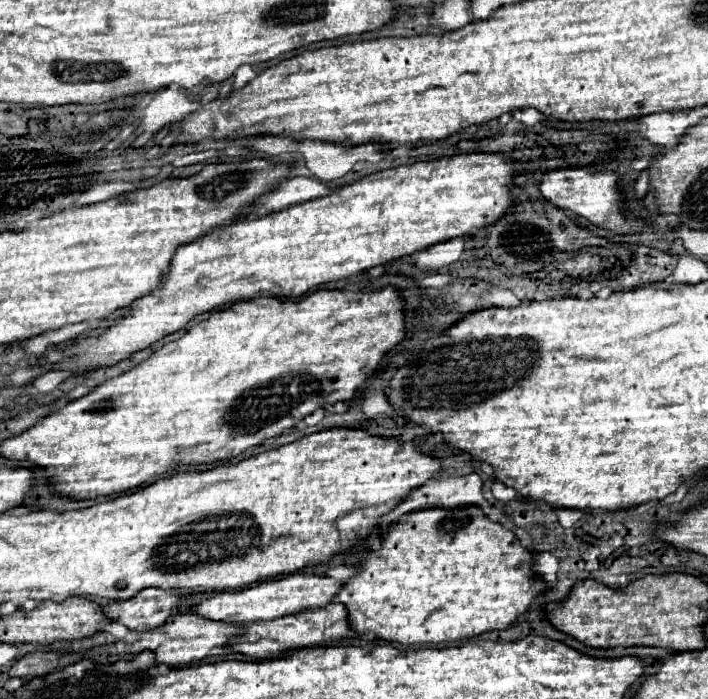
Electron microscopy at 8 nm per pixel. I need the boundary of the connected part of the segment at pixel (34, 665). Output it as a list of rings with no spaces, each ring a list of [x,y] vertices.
[[[42,651],[30,653],[12,665],[10,675],[12,677],[42,677],[54,669],[60,669],[58,659],[60,659],[58,653],[42,653]]]

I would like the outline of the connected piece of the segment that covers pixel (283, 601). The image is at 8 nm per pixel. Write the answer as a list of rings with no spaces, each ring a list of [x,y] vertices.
[[[294,573],[286,575],[282,579],[266,581],[250,589],[242,591],[228,591],[220,593],[212,599],[206,599],[194,607],[194,613],[204,615],[214,621],[234,621],[234,623],[258,623],[258,621],[272,621],[286,615],[296,615],[310,609],[322,609],[328,603],[334,601],[338,591],[344,587],[344,583],[334,581],[332,577],[320,577],[320,575],[304,575]]]

